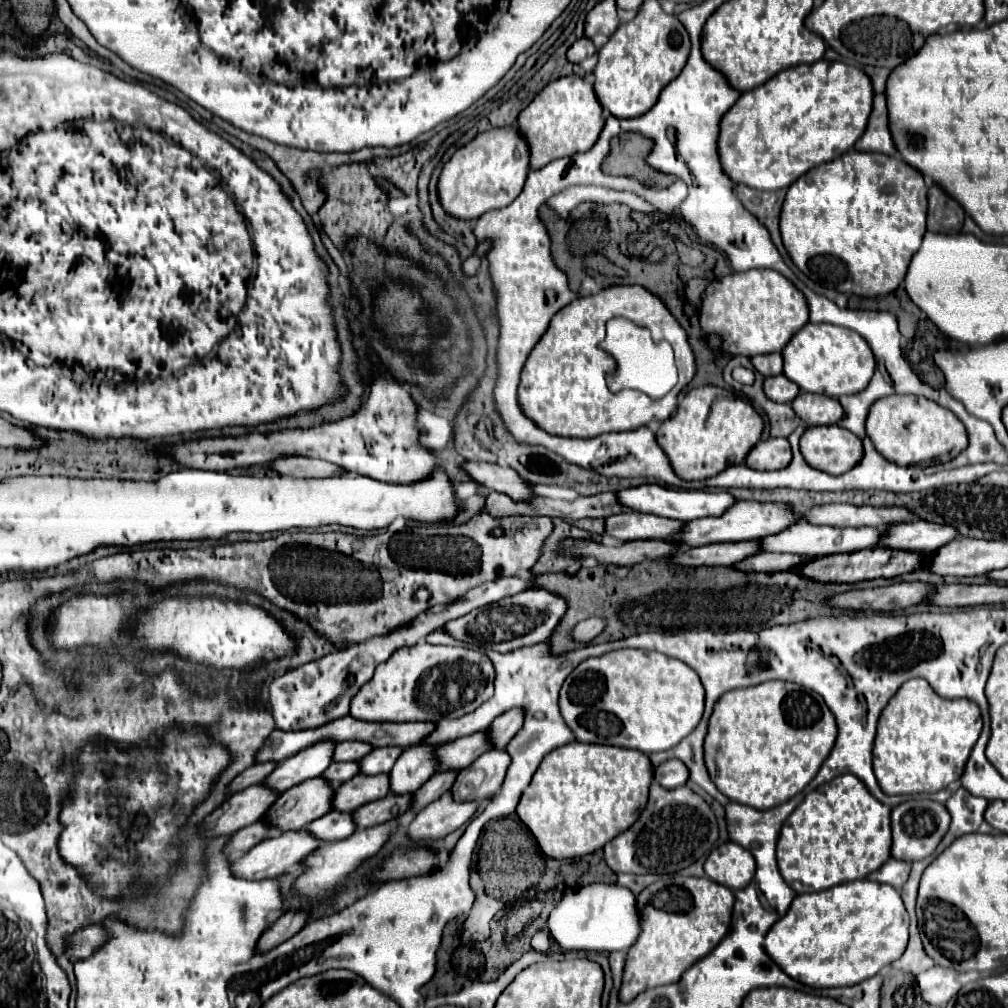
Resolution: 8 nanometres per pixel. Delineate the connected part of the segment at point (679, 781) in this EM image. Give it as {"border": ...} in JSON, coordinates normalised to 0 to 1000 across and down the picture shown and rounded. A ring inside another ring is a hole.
{"border":[[[663,753],[649,763],[649,773],[655,779],[659,779],[661,783],[669,783],[669,781],[675,781],[683,775],[683,763],[679,763],[677,755]]]}

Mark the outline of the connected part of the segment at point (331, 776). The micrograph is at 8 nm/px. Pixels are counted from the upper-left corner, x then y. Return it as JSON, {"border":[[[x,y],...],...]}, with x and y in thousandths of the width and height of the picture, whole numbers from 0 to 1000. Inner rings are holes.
{"border":[[[343,755],[343,757],[329,757],[321,767],[319,771],[325,775],[325,777],[331,777],[331,775],[345,775],[349,771],[353,771],[357,767],[357,759],[353,755]]]}

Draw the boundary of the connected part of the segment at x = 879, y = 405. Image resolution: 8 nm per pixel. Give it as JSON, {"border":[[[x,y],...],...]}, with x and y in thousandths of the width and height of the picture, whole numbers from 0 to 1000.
{"border":[[[883,392],[871,396],[869,402],[863,404],[859,430],[871,449],[889,461],[907,461],[935,451],[948,453],[960,443],[960,430],[944,408],[919,394],[907,392]]]}

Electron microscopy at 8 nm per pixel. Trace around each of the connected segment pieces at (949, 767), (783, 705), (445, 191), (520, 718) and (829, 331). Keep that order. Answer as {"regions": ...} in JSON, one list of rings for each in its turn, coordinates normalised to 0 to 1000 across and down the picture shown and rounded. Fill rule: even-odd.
{"regions":[[[[917,674],[899,676],[883,693],[871,715],[867,735],[867,769],[881,789],[929,787],[952,775],[960,747],[974,725],[974,709],[962,693],[933,691]]],[[[760,676],[750,682],[726,684],[710,695],[698,733],[698,755],[706,775],[720,791],[748,803],[766,803],[794,787],[810,771],[827,741],[829,729],[827,709],[812,688],[790,678]]],[[[492,126],[472,134],[440,164],[435,191],[438,205],[456,217],[474,217],[478,211],[502,205],[518,189],[526,170],[526,146],[514,126]]],[[[506,703],[490,713],[490,717],[484,721],[484,729],[492,743],[500,743],[504,735],[516,725],[516,719],[520,719],[520,703]]],[[[800,320],[776,348],[778,372],[802,390],[835,394],[853,390],[867,372],[867,352],[861,340],[843,326],[821,320]]]]}

